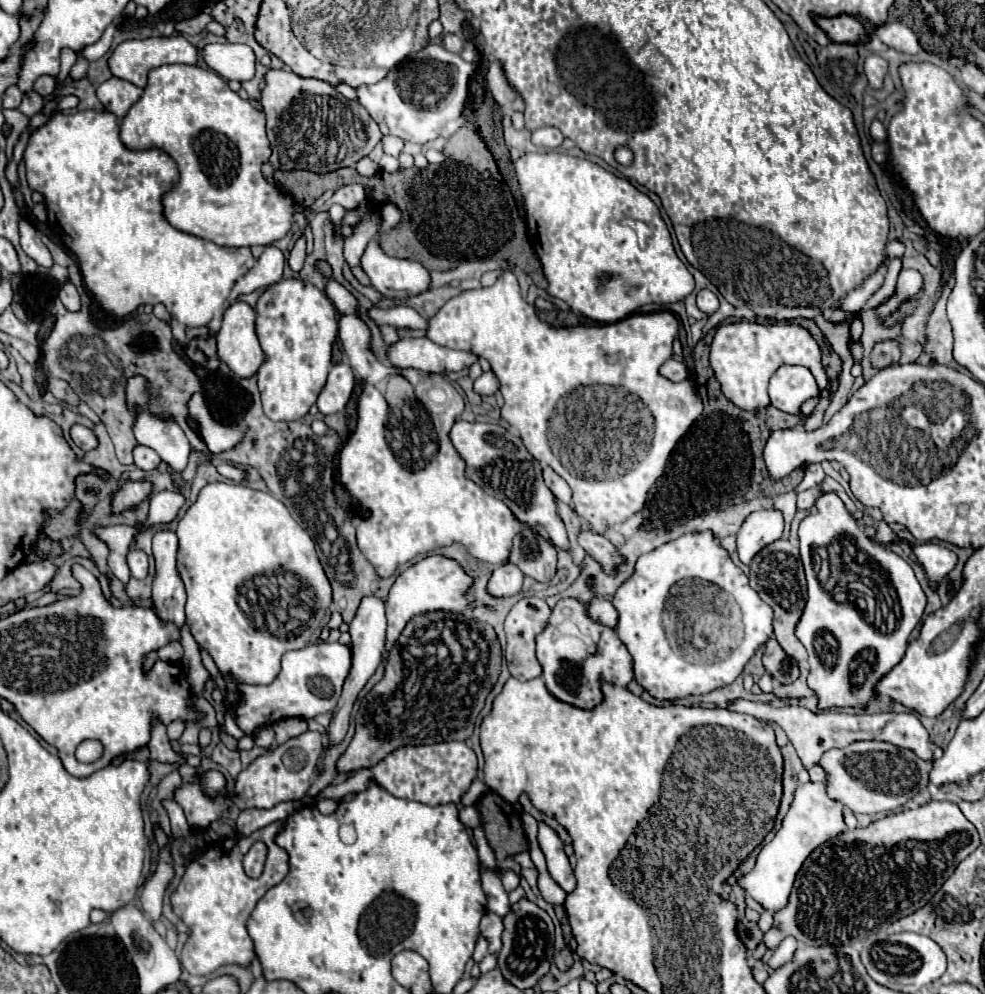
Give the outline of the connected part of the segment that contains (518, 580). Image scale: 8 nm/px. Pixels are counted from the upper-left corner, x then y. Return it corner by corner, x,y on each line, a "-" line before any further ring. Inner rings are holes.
502,563
500,567
494,569
488,591
496,597
506,597
506,595
514,595
520,591
524,581
522,571
518,571
518,567
514,567
512,563

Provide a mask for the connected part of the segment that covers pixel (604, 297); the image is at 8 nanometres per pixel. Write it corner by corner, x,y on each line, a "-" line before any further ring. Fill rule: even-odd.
558,151
524,153
514,163
514,167
520,183
520,193
524,197
528,237
540,257
544,275
548,279
548,293
552,297
564,299
574,313
596,323
614,323
632,315
640,305
676,303
694,291
694,277
678,259
670,231
662,221
660,211
648,195
640,193
624,177
616,177
614,173
588,159
572,157
-
622,217
636,217
654,227
654,237
650,239
646,249
640,249
638,245
622,245

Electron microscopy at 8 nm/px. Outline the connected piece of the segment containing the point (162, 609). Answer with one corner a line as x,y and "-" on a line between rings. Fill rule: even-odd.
160,529
152,539
152,553
156,561
156,579
154,579
154,611
164,619
172,621
176,627
184,623
184,603
186,591
176,571
176,551
178,539
172,531

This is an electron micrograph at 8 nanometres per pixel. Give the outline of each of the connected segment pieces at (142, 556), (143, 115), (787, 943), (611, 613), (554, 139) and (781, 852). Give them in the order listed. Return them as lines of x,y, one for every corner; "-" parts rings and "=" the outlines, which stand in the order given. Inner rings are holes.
134,549
134,551
128,551
128,567
130,567
130,575
134,579
144,579
148,575
148,557
144,551
140,549
=
174,63
156,67
148,73
144,95
130,107
130,111
122,119
120,137
128,149
160,147
178,163
180,183
162,199
166,219
176,229
224,247
266,247
282,239
292,225
292,213
304,209
288,193
268,185
260,173
260,165
270,157
264,127
264,113
256,111
248,101
234,93
218,73
202,69
198,65
=
786,937
786,939
780,943
780,947
774,951
774,955
770,957
768,965
770,965
772,969
778,969
778,967
782,967
784,963
790,963
790,959
794,959
796,947
798,947
798,941
796,941
794,937
=
598,597
590,599
590,617
608,627
616,627
618,623
618,611
614,609
612,601
608,599
598,599
=
540,127
532,133
532,141
540,147
548,147
548,149
556,149
562,145
564,135
558,131
558,127
=
810,781
806,785
800,785
796,789
796,795
794,795
794,801
790,805
790,811
788,811
788,815
786,815
786,819
782,823
782,829
758,853
754,871
740,879
740,885
746,889
746,893
750,897
754,897
760,905
764,905
770,913
782,909
788,903
790,889
794,885
796,873
798,873
800,865
804,863
804,859
816,847
820,847
824,841
828,841
834,835
844,831
842,813
844,813
844,805
828,797
824,783

